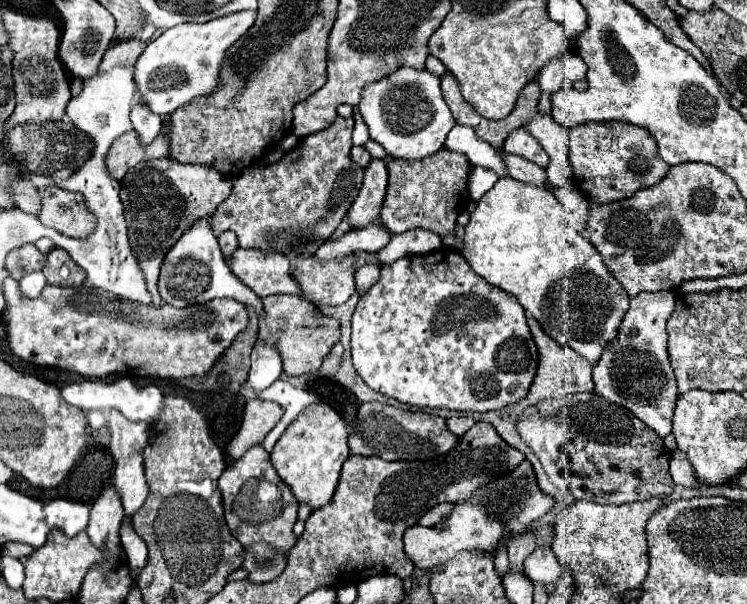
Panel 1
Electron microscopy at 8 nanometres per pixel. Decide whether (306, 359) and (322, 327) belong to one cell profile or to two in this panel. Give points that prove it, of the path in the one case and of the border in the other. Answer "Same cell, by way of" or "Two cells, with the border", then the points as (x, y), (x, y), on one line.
Same cell, by way of (308, 343)

